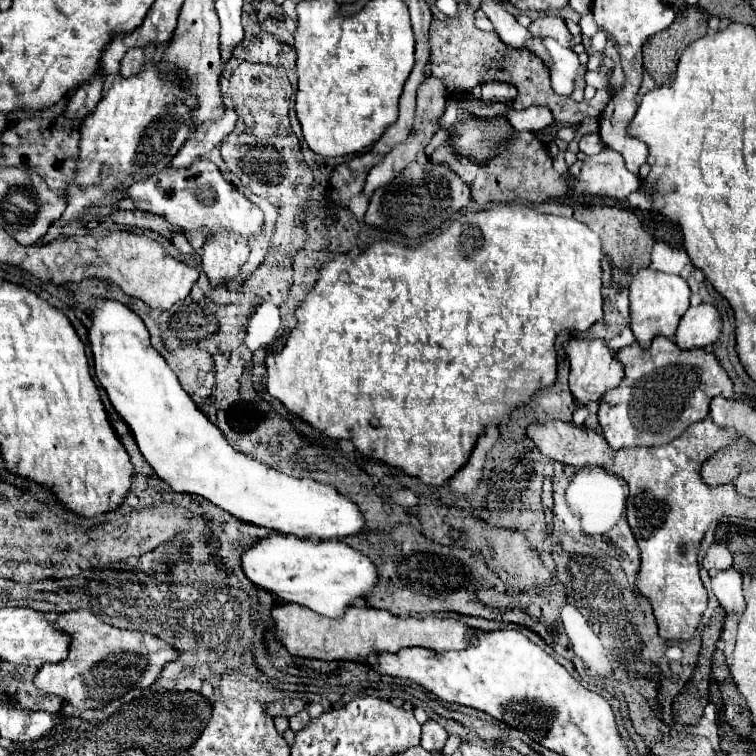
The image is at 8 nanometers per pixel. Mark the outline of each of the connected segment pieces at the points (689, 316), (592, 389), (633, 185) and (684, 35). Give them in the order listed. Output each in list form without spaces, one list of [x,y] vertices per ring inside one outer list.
[[[712,304],[688,308],[676,330],[676,346],[682,350],[714,344],[722,330],[722,318]]]
[[[572,338],[566,346],[564,346],[568,360],[570,360],[570,392],[576,398],[576,402],[580,404],[590,404],[590,402],[598,402],[604,398],[604,394],[612,388],[618,386],[618,382],[624,376],[622,366],[614,360],[614,352],[608,348],[608,344],[604,340],[580,340],[580,338]]]
[[[604,148],[594,156],[586,156],[580,180],[586,182],[586,194],[616,200],[626,200],[630,192],[640,188],[640,178],[626,168],[622,154],[610,148]]]
[[[686,6],[676,14],[676,20],[668,30],[654,34],[644,44],[644,68],[658,86],[666,84],[674,74],[682,50],[694,40],[706,36],[708,16],[694,6]]]

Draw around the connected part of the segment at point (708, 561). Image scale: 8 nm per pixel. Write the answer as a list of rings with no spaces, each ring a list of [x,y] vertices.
[[[712,544],[710,550],[706,552],[702,564],[710,574],[720,572],[720,570],[728,570],[728,568],[732,568],[732,554],[726,544]]]

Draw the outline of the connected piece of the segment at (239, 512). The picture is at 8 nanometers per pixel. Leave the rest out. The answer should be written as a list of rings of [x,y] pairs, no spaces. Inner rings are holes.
[[[98,302],[98,310],[94,310],[88,334],[94,352],[94,372],[100,386],[106,390],[108,400],[118,412],[118,416],[132,430],[134,440],[144,458],[148,460],[148,464],[164,482],[170,484],[174,492],[202,496],[242,522],[256,524],[280,534],[294,534],[298,538],[314,536],[320,540],[330,540],[358,534],[358,530],[362,530],[362,512],[356,508],[352,500],[338,494],[332,486],[318,484],[308,478],[292,478],[234,450],[226,442],[222,432],[200,412],[200,408],[184,392],[166,360],[150,346],[150,336],[146,334],[142,320],[128,306],[122,306],[120,302]]]

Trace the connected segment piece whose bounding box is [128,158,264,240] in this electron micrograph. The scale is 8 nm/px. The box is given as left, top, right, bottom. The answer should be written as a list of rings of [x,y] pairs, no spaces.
[[[206,158],[198,160],[196,166],[190,166],[188,170],[160,170],[154,178],[130,186],[128,196],[140,210],[158,214],[170,224],[186,230],[206,228],[210,234],[238,234],[242,240],[250,240],[254,234],[264,232],[264,216],[260,208],[242,196],[234,184],[226,182],[216,164]]]

